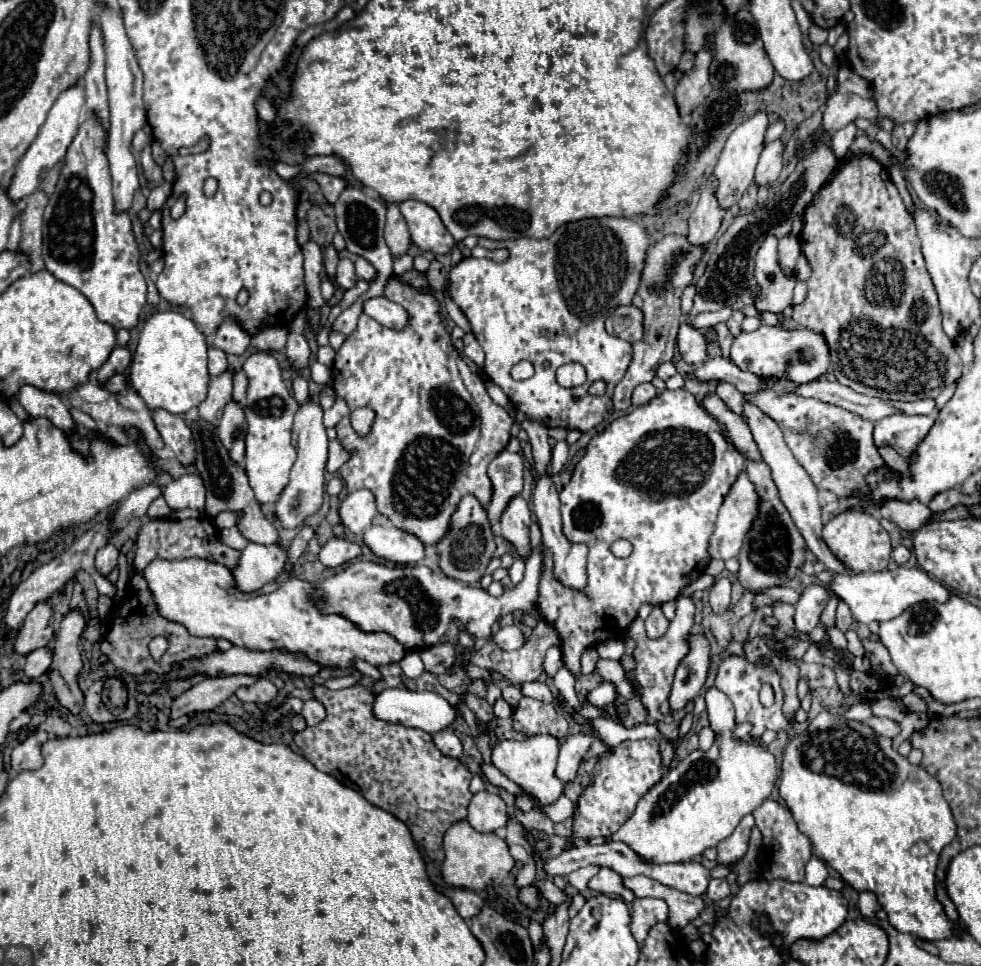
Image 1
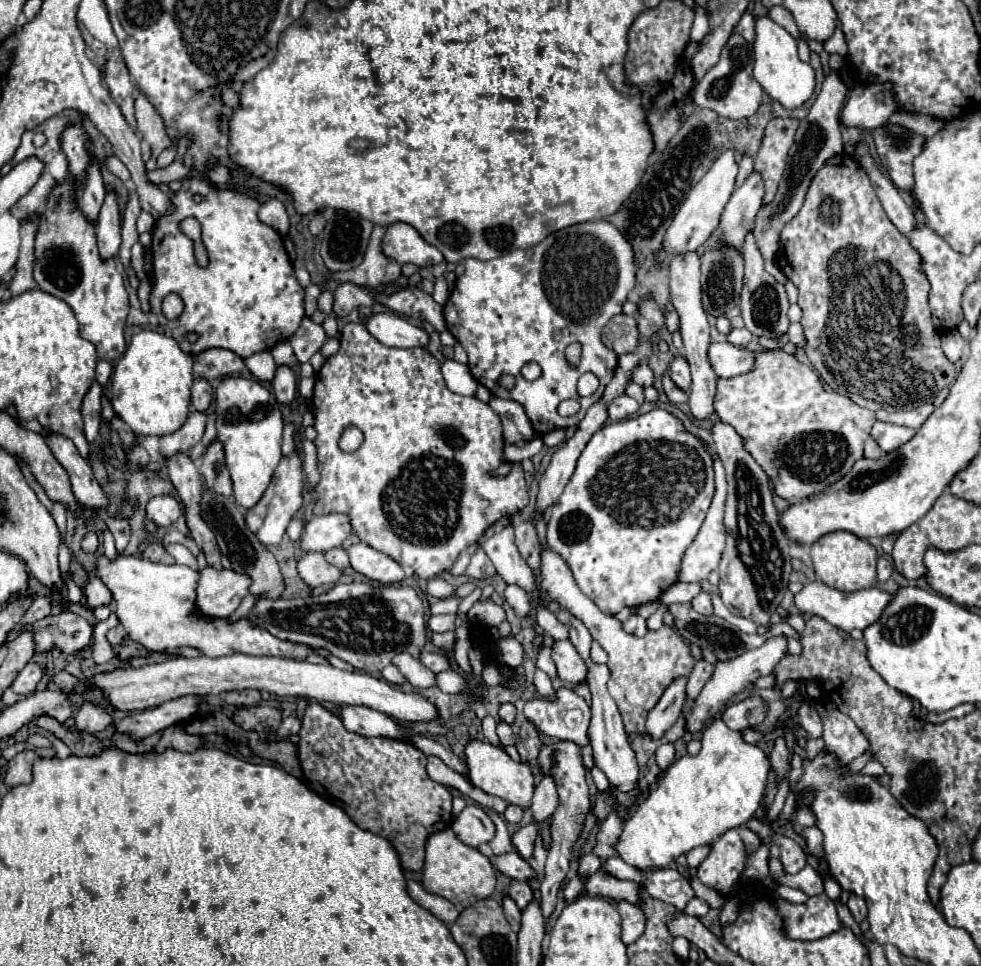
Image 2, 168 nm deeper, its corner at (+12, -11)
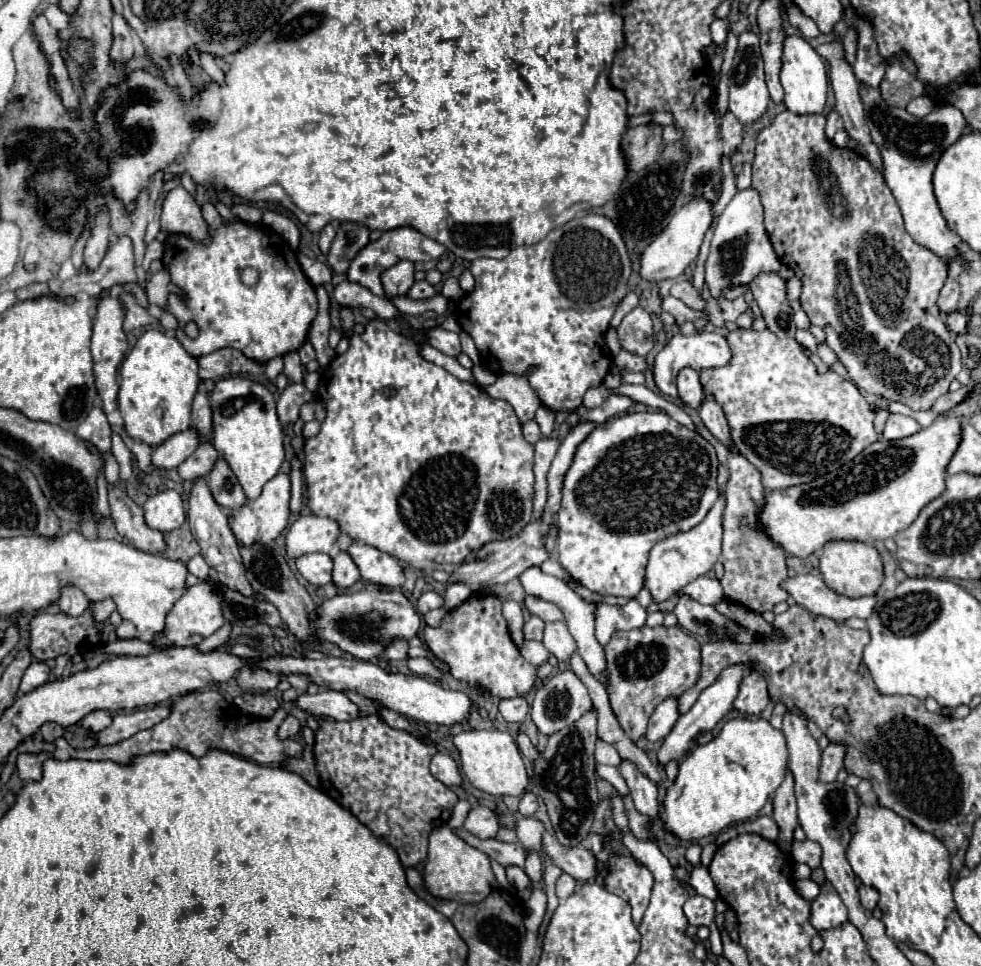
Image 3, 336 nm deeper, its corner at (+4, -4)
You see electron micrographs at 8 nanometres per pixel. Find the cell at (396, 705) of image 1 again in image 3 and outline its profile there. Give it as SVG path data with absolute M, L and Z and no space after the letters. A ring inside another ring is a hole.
M318 691L316 695L304 693L296 699L296 705L314 717L328 717L336 721L352 721L360 717L358 705L340 691Z

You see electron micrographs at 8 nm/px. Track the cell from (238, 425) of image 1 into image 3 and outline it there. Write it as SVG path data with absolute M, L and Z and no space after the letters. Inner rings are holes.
M220 455L214 469L208 473L208 485L210 485L210 491L216 499L216 503L224 509L240 509L246 501L246 495L236 479L236 475L232 473L230 465L224 461L224 457Z

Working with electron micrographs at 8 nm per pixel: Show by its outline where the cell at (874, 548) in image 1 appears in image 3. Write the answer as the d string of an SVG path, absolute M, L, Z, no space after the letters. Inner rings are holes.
M828 541L822 547L820 555L820 571L830 589L846 597L862 597L878 593L884 581L882 557L874 545L862 541Z

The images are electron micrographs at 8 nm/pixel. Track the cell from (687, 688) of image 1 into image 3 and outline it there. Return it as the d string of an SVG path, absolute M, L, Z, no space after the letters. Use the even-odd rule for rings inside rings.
M668 697L664 699L656 711L652 713L650 717L650 723L648 723L648 741L664 741L664 737L672 731L674 723L678 721L680 713L678 713L678 699L676 697Z

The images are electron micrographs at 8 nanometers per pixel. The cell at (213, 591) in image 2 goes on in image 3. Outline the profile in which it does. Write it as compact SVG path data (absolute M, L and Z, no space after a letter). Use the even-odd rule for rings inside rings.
M200 581L192 587L188 587L186 595L176 601L172 611L166 617L166 633L154 641L154 645L198 645L202 639L210 637L216 629L224 625L224 613L222 613L222 601L224 591L210 581Z

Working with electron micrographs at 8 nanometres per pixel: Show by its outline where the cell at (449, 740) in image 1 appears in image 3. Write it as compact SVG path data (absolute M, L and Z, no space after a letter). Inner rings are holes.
M436 753L432 763L430 763L430 771L432 775L442 781L444 785L452 787L452 785L462 785L462 775L460 775L460 767L456 765L456 761L446 755L446 753Z

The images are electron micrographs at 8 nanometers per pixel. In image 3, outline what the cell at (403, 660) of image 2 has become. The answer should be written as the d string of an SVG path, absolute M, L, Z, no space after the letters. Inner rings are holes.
M394 641L386 651L384 651L386 659L390 661L400 661L400 659L408 659L408 643L406 641Z

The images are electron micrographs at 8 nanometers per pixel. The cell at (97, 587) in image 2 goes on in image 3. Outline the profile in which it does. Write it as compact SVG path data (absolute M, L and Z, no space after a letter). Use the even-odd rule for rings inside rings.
M112 599L98 601L98 603L94 603L94 619L100 621L100 623L104 623L104 621L108 621L108 617L110 617L110 613L114 609L116 609L116 603Z

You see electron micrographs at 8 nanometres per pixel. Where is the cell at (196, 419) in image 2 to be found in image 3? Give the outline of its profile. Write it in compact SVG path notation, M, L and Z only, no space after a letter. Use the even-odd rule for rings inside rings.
M194 427L168 437L164 443L154 447L152 465L160 467L160 469L174 469L188 455L192 455L196 451L196 447L200 445L200 439L202 437L200 437L198 429L194 429Z

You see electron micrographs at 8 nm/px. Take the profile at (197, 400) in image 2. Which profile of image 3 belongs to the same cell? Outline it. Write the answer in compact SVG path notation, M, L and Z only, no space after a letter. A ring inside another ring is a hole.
M198 393L194 397L192 405L192 425L200 431L200 435L208 435L212 427L212 409L210 409L210 399L204 393Z

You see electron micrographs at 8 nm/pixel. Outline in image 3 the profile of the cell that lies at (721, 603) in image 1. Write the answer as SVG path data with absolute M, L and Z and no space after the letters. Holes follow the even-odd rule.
M698 577L696 581L688 583L682 593L690 595L692 599L704 603L704 605L718 605L724 599L724 591L718 579L710 579L710 577Z

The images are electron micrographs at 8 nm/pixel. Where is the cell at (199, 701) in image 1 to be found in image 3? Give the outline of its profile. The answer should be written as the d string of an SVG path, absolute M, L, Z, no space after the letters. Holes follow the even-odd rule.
M158 705L152 709L140 709L134 713L120 713L114 717L112 725L100 733L96 733L98 745L114 745L120 743L138 731L150 729L156 723L164 721L170 715L170 705Z

